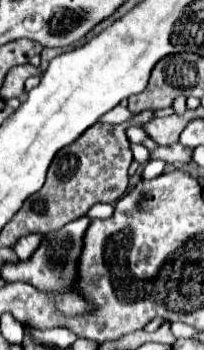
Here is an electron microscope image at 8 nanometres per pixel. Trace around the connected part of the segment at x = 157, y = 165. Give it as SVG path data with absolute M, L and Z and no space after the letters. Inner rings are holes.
M152 160L152 162L148 162L148 164L144 166L144 170L142 170L142 174L140 174L140 180L152 180L152 178L160 176L160 174L164 172L164 168L166 168L166 162L162 162L162 160Z

